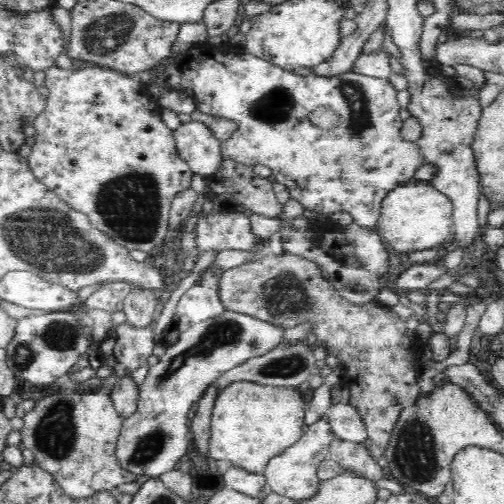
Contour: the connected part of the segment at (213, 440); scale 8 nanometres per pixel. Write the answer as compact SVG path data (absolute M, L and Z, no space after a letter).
M235 380L219 388L213 400L209 414L209 437L207 440L207 456L217 460L230 460L234 466L242 467L250 472L263 474L266 463L275 456L280 456L297 440L302 438L300 427L304 424L304 412L307 411L308 398L298 387L258 384L248 380Z

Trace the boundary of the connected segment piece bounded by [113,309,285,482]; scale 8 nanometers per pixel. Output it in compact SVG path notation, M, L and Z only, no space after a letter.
M225 309L205 322L195 321L188 325L169 345L158 363L148 369L144 382L138 386L136 410L128 418L121 420L121 429L113 448L113 456L121 470L133 474L135 480L140 482L144 477L158 476L174 468L180 457L186 454L186 448L193 442L191 429L188 428L188 412L192 403L201 397L202 391L210 383L216 381L221 372L239 365L251 356L258 356L270 350L281 339L284 330L284 325L232 309Z

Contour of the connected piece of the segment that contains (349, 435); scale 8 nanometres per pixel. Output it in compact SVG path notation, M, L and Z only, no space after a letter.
M337 402L327 410L328 420L333 433L348 442L363 443L367 430L359 412L352 405Z

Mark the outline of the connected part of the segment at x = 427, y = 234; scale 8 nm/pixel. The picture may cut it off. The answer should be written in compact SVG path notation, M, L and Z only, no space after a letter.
M416 179L398 181L385 192L379 210L377 234L398 251L421 249L438 243L446 244L452 237L452 201L430 182Z

